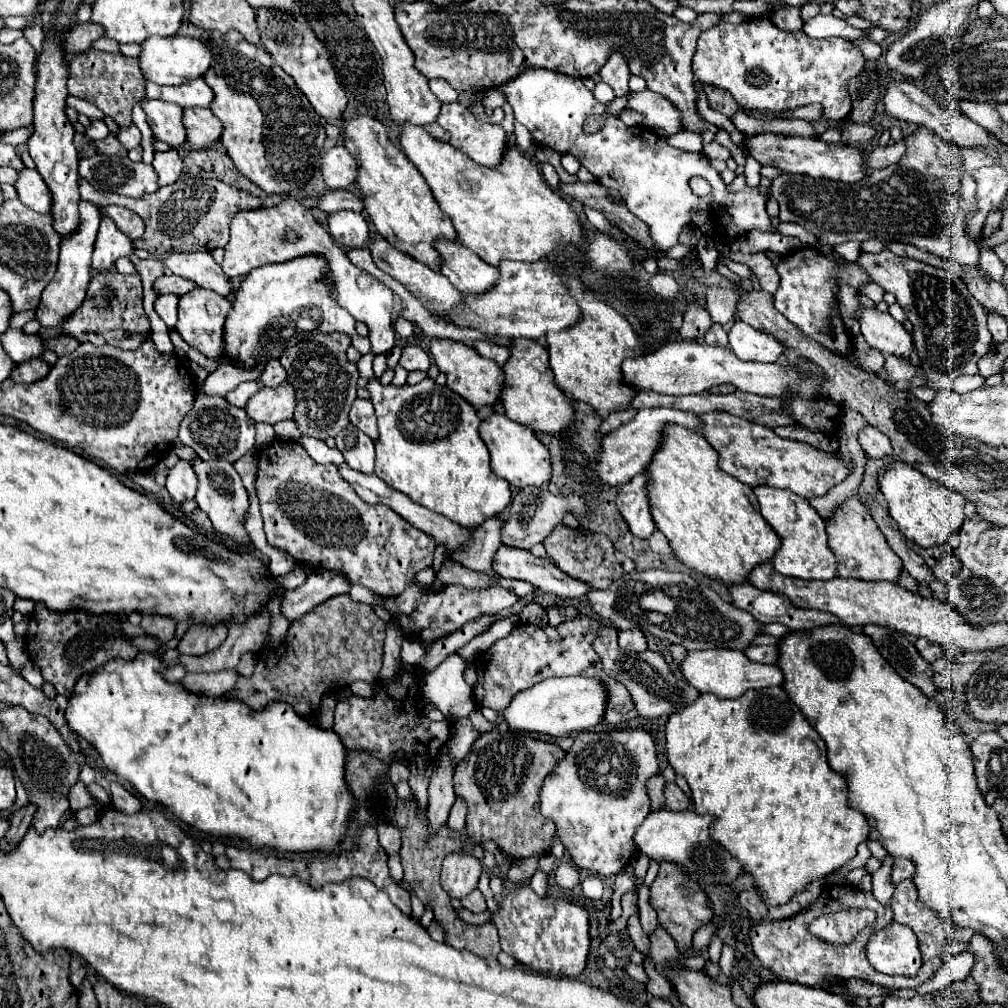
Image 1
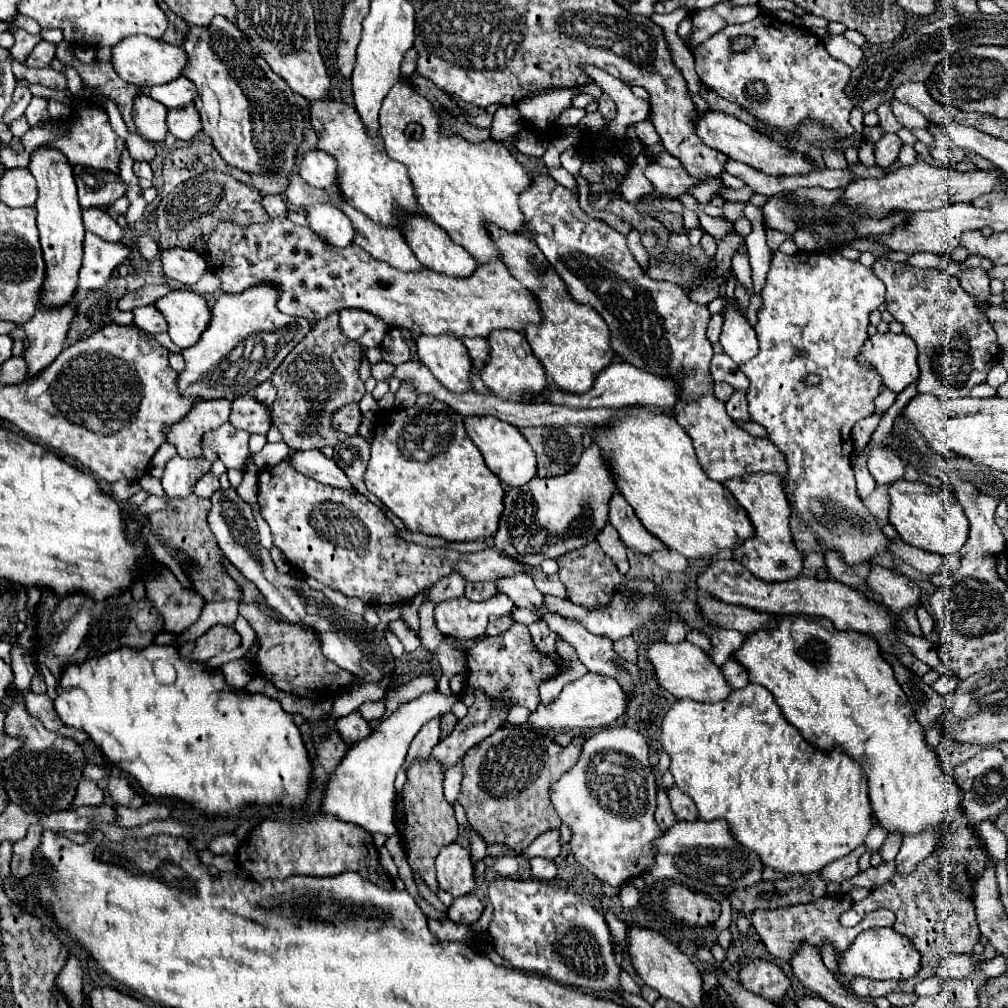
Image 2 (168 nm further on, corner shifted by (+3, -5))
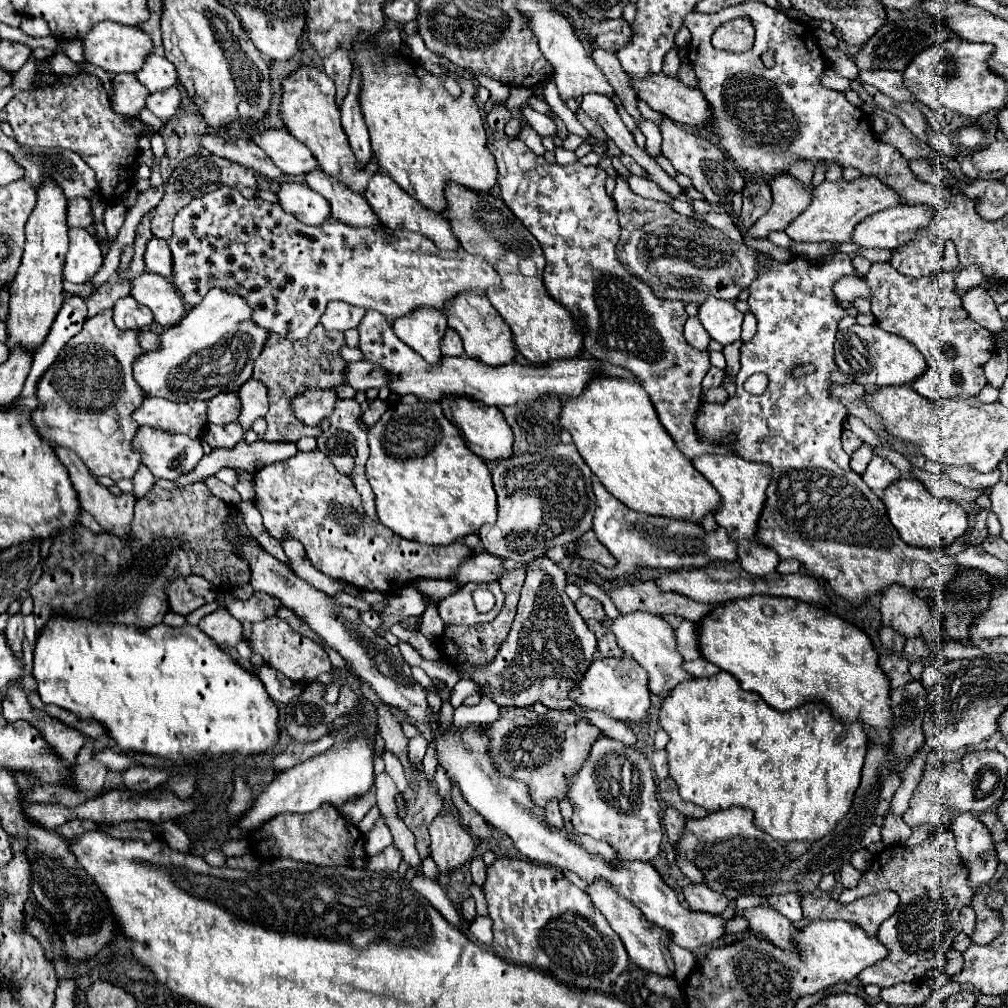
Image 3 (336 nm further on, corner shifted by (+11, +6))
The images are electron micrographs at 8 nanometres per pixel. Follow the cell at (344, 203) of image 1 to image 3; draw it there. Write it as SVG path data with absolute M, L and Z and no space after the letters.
M202 136L200 142L212 154L228 158L236 164L242 164L242 166L246 166L246 168L250 168L250 170L254 170L254 172L270 178L270 180L280 180L282 182L286 178L286 174L252 140L244 140L244 138L224 140L220 136Z

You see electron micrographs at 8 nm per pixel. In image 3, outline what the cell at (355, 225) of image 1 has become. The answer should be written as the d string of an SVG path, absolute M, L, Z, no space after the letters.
M290 180L282 182L276 196L286 212L294 214L300 222L308 226L320 226L332 214L322 194L316 194L312 188L300 182L290 182Z

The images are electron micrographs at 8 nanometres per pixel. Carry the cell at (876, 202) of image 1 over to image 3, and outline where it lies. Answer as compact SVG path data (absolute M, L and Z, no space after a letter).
M974 286L974 288L966 290L962 294L962 306L974 322L988 328L990 332L998 334L1004 328L1004 320L1000 318L994 300L990 298L990 294L984 288Z

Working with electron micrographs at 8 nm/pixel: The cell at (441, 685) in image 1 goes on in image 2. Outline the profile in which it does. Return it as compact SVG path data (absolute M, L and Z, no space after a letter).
M432 691L424 693L418 699L408 701L406 705L400 705L386 721L378 725L374 733L370 733L370 737L358 741L346 751L344 759L340 761L340 765L336 765L334 773L330 773L330 779L324 787L320 813L334 815L340 821L360 825L368 833L382 833L386 837L394 835L396 833L394 805L398 797L394 789L394 779L406 759L408 747L426 721L450 713L450 707L456 701L458 701L456 695L442 695L438 691Z

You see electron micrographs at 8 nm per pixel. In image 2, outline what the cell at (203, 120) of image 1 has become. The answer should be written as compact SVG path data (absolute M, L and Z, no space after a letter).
M186 105L184 109L170 109L168 111L168 131L182 141L190 141L194 135L198 135L202 131L202 123L196 113L196 107Z

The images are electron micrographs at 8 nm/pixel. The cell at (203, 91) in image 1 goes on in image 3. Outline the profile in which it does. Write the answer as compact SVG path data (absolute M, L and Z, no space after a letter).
M152 53L148 62L144 64L144 68L136 74L136 78L150 92L160 92L160 90L166 90L175 85L178 75L175 66L164 56Z

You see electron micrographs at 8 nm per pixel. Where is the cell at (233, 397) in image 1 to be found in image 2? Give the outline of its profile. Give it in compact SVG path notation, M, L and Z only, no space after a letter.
M200 401L194 403L188 415L184 415L180 421L164 427L166 443L172 443L180 457L196 459L202 455L202 435L206 431L212 431L228 421L232 401Z

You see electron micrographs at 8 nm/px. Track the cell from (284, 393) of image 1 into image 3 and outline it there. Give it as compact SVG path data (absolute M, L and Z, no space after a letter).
M224 392L208 400L208 422L228 424L240 416L240 398L236 392Z

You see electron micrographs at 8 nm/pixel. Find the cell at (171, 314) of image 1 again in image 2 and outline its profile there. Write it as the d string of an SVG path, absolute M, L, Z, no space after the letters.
M154 305L136 307L132 313L134 313L134 325L136 325L140 331L144 331L144 333L150 333L150 335L162 333L162 331L166 331L166 327L168 327L166 321L164 321L164 317L160 315L160 311L156 311Z

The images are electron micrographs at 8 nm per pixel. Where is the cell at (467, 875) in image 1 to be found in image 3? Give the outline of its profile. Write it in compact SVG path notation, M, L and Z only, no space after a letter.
M442 812L430 826L430 856L440 872L450 872L460 864L472 860L474 838L460 826L460 820Z

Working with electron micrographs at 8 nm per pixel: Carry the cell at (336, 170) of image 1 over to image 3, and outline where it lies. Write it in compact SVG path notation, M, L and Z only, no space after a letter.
M266 130L262 134L252 132L254 142L284 170L290 178L304 178L304 174L310 174L318 168L314 154L306 144L296 140L286 130Z

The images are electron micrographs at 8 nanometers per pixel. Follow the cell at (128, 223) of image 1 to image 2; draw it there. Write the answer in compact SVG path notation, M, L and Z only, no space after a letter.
M84 209L82 219L86 231L92 231L106 241L120 241L124 235L124 229L102 209Z

